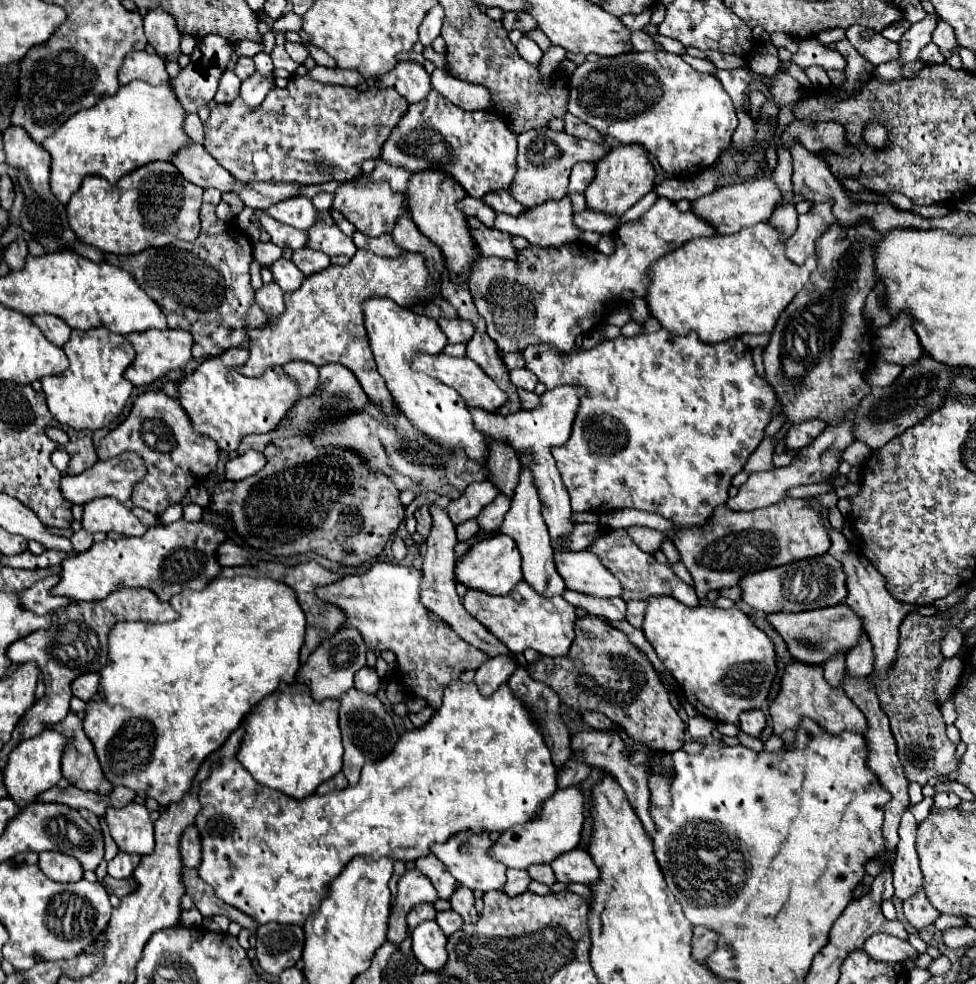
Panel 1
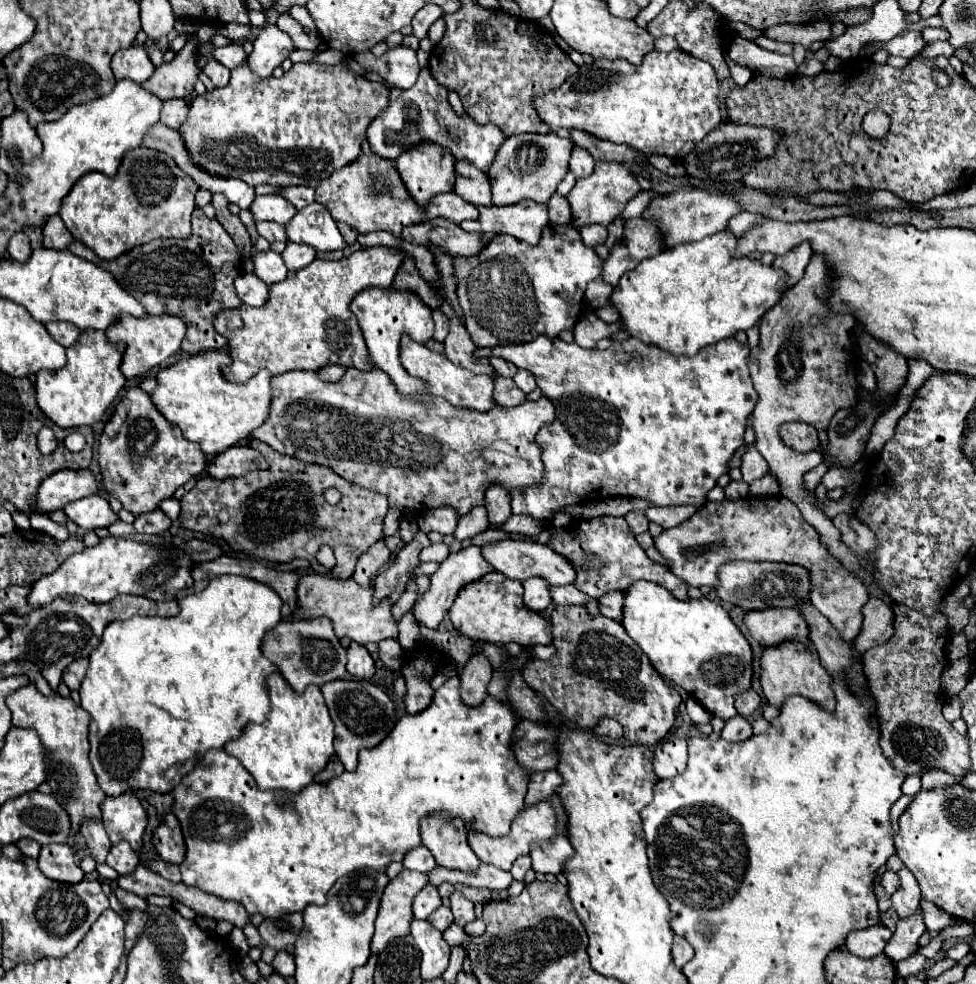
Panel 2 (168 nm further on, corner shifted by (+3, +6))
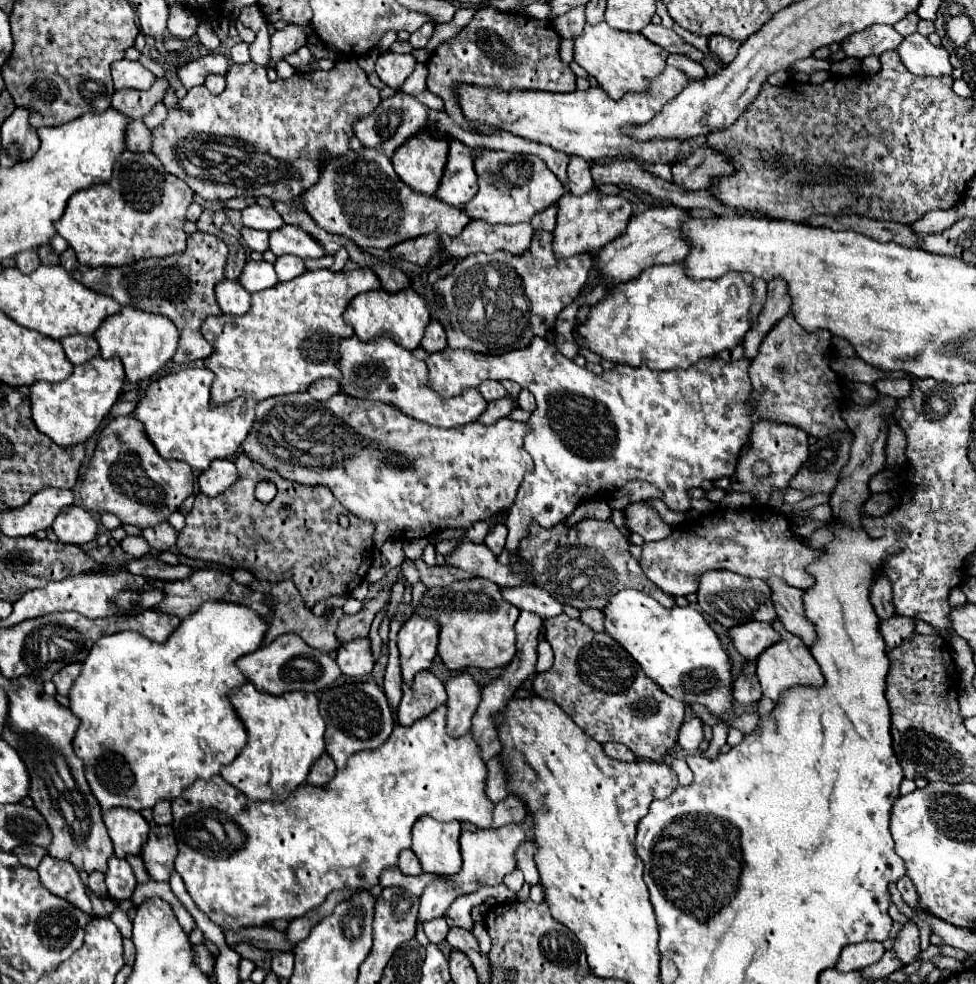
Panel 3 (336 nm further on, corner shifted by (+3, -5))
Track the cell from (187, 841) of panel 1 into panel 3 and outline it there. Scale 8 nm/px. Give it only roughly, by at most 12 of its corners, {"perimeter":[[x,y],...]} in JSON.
{"perimeter":[[170,825],[152,827],[140,853],[150,879],[168,881],[178,847]]}

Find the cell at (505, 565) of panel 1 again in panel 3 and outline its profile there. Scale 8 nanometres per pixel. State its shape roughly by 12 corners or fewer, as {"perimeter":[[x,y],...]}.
{"perimeter":[[412,615],[398,633],[402,681],[430,669],[438,625]]}

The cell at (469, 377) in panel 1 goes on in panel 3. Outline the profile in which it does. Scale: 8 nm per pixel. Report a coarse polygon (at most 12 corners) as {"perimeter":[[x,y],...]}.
{"perimeter":[[388,337],[340,341],[340,393],[434,427],[476,421],[478,389],[444,399]]}

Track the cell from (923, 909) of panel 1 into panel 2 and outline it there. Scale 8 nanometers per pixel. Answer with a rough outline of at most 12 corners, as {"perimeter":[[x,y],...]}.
{"perimeter":[[922,908],[898,920],[884,954],[894,962],[918,950]]}

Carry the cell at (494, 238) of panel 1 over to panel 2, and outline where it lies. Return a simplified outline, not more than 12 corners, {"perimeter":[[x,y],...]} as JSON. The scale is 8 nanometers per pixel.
{"perimeter":[[432,218],[404,228],[402,240],[436,244],[452,256],[476,256],[482,234]]}

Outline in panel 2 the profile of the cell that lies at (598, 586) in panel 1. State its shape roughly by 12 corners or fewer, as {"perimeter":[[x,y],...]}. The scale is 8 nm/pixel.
{"perimeter":[[530,540],[486,544],[484,558],[520,582],[574,584],[574,564]]}

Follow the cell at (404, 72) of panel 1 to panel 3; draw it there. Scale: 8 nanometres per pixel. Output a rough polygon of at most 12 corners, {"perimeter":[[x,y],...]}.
{"perimeter":[[386,51],[376,75],[392,89],[414,71],[416,59]]}

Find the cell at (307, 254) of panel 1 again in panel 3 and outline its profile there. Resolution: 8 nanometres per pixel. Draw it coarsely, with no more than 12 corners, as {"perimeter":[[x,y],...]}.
{"perimeter":[[282,255],[274,263],[280,281],[302,275],[304,261]]}

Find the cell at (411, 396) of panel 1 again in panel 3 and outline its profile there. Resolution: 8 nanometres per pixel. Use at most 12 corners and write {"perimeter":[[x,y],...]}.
{"perimeter":[[412,287],[356,295],[344,323],[358,339],[420,345],[430,309]]}

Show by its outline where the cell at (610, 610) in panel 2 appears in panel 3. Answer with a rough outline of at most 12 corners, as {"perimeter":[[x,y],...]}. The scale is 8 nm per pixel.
{"perimeter":[[598,609],[580,613],[580,621],[592,631],[604,631],[604,613]]}

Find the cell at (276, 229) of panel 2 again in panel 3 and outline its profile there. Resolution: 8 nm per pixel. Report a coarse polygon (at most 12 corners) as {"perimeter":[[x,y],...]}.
{"perimeter":[[244,227],[242,241],[252,251],[268,249],[268,233]]}

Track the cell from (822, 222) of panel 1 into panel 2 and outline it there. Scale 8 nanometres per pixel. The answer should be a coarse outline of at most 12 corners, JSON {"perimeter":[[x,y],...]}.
{"perimeter":[[802,242],[788,254],[776,256],[772,266],[784,268],[788,288],[802,278],[810,244]]}

